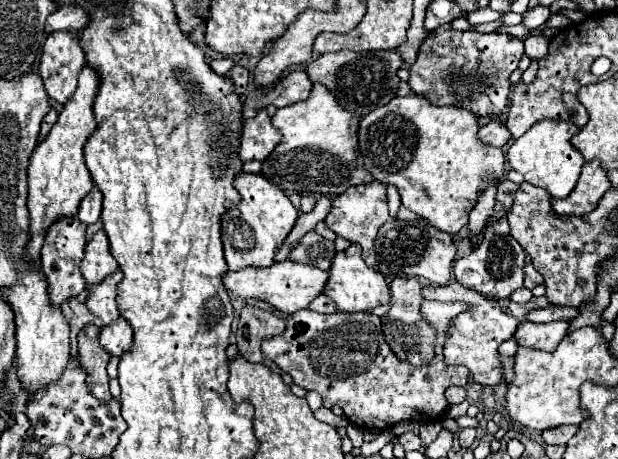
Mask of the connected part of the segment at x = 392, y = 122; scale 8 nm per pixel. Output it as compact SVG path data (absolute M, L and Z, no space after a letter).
M418 94L392 98L388 104L372 110L358 124L358 150L364 158L364 168L380 182L394 184L402 196L402 204L424 216L434 228L448 234L458 234L466 226L468 214L476 204L476 196L490 182L496 182L504 168L506 158L500 148L482 146L478 140L478 118L456 106L432 106Z

